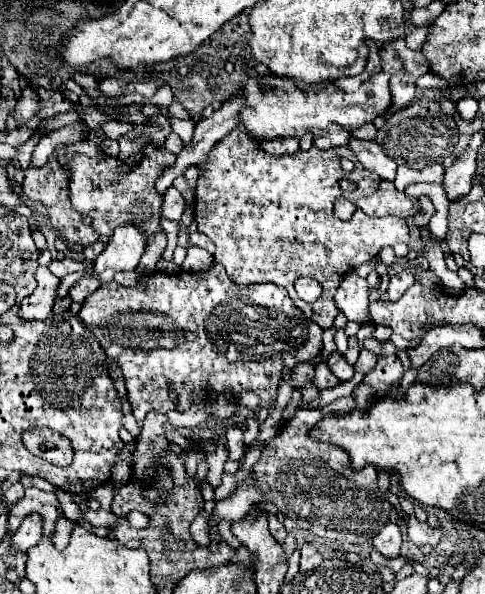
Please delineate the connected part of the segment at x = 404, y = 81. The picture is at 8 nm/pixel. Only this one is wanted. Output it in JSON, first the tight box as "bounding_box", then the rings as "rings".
{"bounding_box":[380,40,428,112],"rings":[[[394,40],[384,46],[380,52],[382,70],[390,74],[390,92],[392,92],[392,106],[388,112],[398,112],[404,106],[410,106],[416,92],[416,78],[428,72],[428,62],[418,50],[406,48],[404,40]]]}

